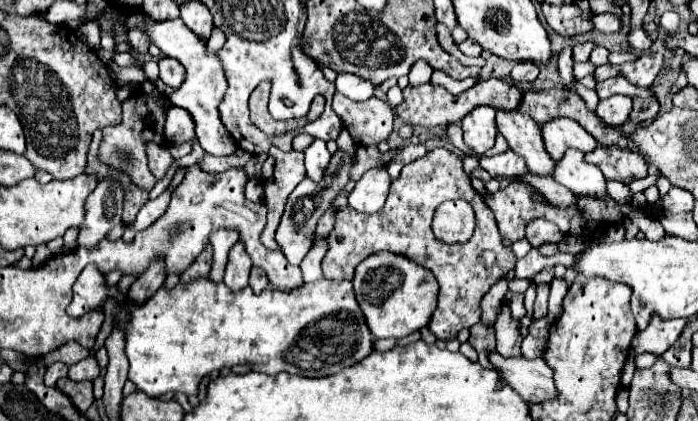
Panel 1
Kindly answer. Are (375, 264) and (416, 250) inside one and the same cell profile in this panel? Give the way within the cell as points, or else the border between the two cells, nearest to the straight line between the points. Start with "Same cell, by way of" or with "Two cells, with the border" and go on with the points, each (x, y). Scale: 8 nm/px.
Two cells, with the border (357, 269), (357, 266), (365, 258), (371, 256), (371, 254), (384, 251), (406, 256), (419, 266), (426, 268)

